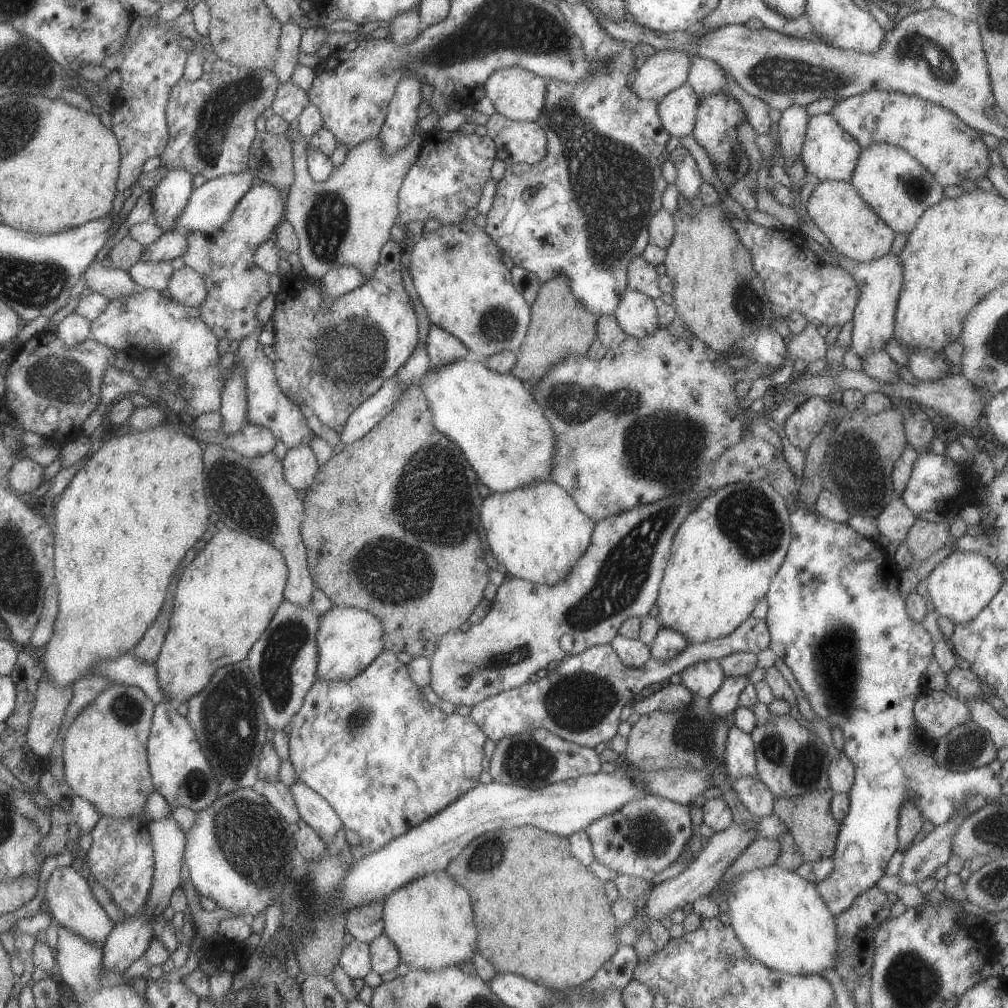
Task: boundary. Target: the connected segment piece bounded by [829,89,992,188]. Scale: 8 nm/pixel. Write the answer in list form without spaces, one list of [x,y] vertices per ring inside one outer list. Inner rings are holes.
[[[872,89],[839,100],[829,113],[833,115],[834,120],[844,131],[850,133],[860,143],[863,149],[873,143],[886,143],[907,150],[922,166],[925,166],[932,173],[932,176],[943,188],[952,186],[952,184],[960,186],[964,180],[975,181],[976,178],[987,176],[992,165],[990,149],[982,141],[981,134],[977,130],[970,128],[950,110],[918,97],[894,91],[886,92]]]

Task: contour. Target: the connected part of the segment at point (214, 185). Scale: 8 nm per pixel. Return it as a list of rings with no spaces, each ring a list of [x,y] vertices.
[[[252,168],[246,169],[238,174],[222,175],[208,179],[202,186],[192,191],[188,204],[179,215],[177,228],[184,232],[202,231],[205,235],[215,235],[227,224],[234,207],[238,201],[249,191],[256,176],[253,176]]]

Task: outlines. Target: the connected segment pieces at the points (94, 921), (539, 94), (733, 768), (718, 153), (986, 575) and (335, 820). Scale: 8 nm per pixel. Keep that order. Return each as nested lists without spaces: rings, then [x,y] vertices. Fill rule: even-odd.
[[[72,867],[58,868],[52,873],[46,885],[46,905],[55,924],[67,928],[91,943],[99,943],[102,948],[114,930],[115,924],[102,905],[96,900],[92,887],[82,873]]]
[[[506,67],[494,71],[486,81],[487,97],[501,115],[513,121],[537,121],[546,98],[546,79],[520,67]]]
[[[736,725],[727,732],[723,762],[730,780],[740,777],[759,779],[757,756],[751,734],[742,732]]]
[[[727,92],[718,93],[701,99],[698,103],[695,127],[692,132],[696,142],[712,159],[715,165],[717,177],[729,188],[737,182],[736,167],[739,158],[736,150],[742,149],[738,143],[738,126],[746,120],[745,110],[742,105],[731,94]]]
[[[954,552],[927,577],[928,594],[935,611],[955,625],[970,623],[984,610],[1001,589],[1001,572],[986,558],[976,553]]]
[[[296,780],[296,783],[290,786],[290,790],[301,819],[307,822],[330,846],[343,825],[332,805],[300,780]]]

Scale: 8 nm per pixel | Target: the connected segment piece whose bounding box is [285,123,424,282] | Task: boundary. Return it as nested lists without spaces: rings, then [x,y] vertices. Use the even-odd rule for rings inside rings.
[[[296,123],[290,124],[289,132],[293,146],[295,181],[287,196],[285,220],[290,222],[296,231],[299,244],[297,254],[303,270],[310,279],[319,281],[332,268],[344,265],[353,266],[362,273],[364,280],[368,282],[374,276],[376,267],[379,265],[382,247],[391,239],[392,226],[400,221],[400,187],[405,181],[409,168],[417,161],[424,140],[424,132],[418,128],[414,138],[404,147],[404,150],[393,155],[383,152],[379,136],[366,139],[358,146],[348,150],[343,164],[335,168],[330,178],[325,181],[315,181],[309,175],[307,159],[304,158],[305,134],[302,134]]]

